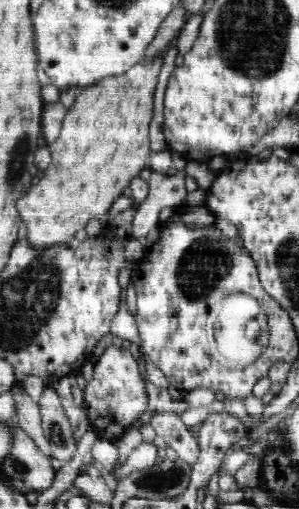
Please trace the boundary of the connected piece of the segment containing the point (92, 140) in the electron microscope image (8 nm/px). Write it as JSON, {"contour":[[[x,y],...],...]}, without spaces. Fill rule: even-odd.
{"contour":[[[164,50],[164,58],[160,56],[160,58],[152,60],[152,62],[144,62],[142,59],[141,62],[134,64],[134,66],[126,70],[124,74],[106,76],[100,82],[93,83],[92,86],[86,86],[84,89],[81,89],[80,94],[77,94],[76,100],[67,109],[56,142],[48,146],[51,152],[51,162],[48,169],[44,170],[44,178],[40,179],[38,184],[31,186],[31,189],[27,192],[28,196],[24,195],[18,200],[19,215],[24,226],[26,226],[26,238],[31,243],[31,246],[49,248],[57,242],[68,242],[68,240],[74,238],[74,234],[78,230],[86,228],[88,220],[92,220],[92,218],[105,219],[110,206],[122,196],[122,192],[124,192],[124,188],[129,186],[130,180],[139,177],[139,174],[148,168],[148,158],[151,152],[149,145],[149,124],[153,117],[153,98],[155,93],[155,90],[152,90],[152,88],[157,85],[159,74],[163,67],[162,60],[165,60],[165,52],[166,50]]]}

